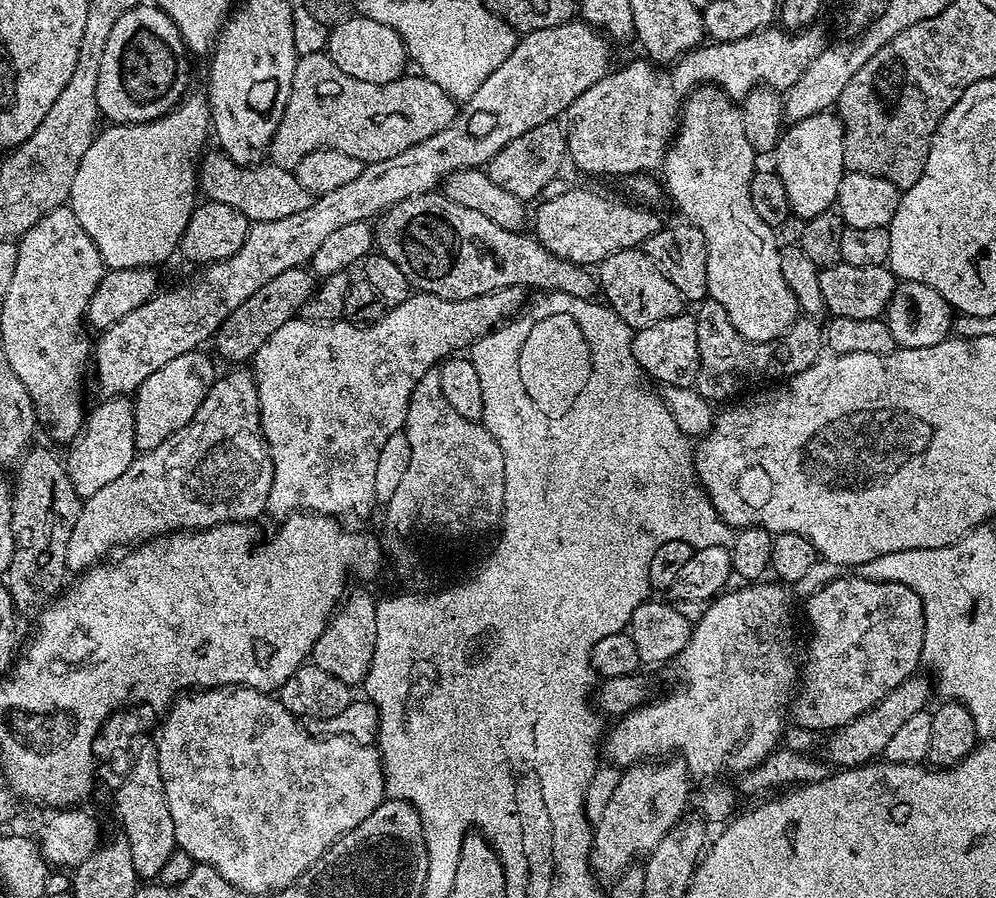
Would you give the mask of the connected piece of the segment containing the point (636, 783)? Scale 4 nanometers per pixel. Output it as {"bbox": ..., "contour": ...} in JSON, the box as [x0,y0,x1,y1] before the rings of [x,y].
{"bbox":[592,758,690,878],"contour":[[[664,758],[659,762],[641,762],[625,767],[620,773],[620,781],[610,797],[610,802],[603,811],[602,818],[592,829],[592,871],[597,877],[616,878],[641,858],[646,858],[666,838],[666,834],[675,826],[680,817],[685,815],[686,806],[690,804],[690,777],[688,767],[679,758]]]}

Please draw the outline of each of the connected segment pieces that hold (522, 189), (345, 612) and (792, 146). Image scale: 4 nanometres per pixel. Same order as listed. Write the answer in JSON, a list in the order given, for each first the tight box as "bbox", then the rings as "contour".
[{"bbox":[486,120,568,202],"contour":[[[551,120],[542,126],[534,126],[534,130],[526,130],[526,134],[502,146],[502,150],[498,150],[498,154],[494,154],[494,158],[488,161],[486,171],[495,184],[502,186],[502,190],[510,190],[510,194],[520,200],[532,202],[549,191],[547,188],[551,186],[552,179],[559,174],[560,167],[566,164],[567,160],[568,133],[565,125]]]},{"bbox":[311,592,378,686],"contour":[[[352,592],[341,599],[337,609],[332,613],[326,630],[314,642],[311,663],[316,664],[326,674],[334,674],[338,682],[349,686],[363,685],[374,658],[374,642],[378,642],[378,618],[376,617],[377,597],[368,592]]]},{"bbox":[774,111,846,222],"contour":[[[835,111],[819,112],[785,127],[774,149],[775,156],[774,171],[782,178],[782,186],[786,186],[786,198],[792,207],[793,217],[801,216],[801,221],[807,222],[816,216],[825,215],[835,205],[838,186],[846,171],[844,167],[844,127]]]}]

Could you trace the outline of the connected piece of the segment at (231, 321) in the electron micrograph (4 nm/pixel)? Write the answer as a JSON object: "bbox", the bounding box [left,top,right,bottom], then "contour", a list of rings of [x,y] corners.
{"bbox":[214,266,317,361],"contour":[[[304,266],[285,270],[278,274],[278,278],[270,278],[270,282],[262,286],[262,290],[254,290],[254,294],[250,294],[250,298],[246,298],[246,302],[242,302],[238,310],[224,319],[214,337],[215,355],[220,355],[224,360],[251,361],[262,342],[266,342],[266,338],[270,338],[274,330],[279,330],[281,326],[286,326],[286,322],[301,315],[303,307],[312,299],[317,288],[317,277]]]}

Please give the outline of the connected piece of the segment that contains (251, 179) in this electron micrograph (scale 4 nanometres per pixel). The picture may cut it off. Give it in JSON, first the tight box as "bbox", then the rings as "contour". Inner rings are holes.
{"bbox":[198,150,314,222],"contour":[[[221,150],[209,151],[198,164],[198,188],[209,201],[229,203],[251,222],[290,218],[298,210],[306,210],[314,199],[314,193],[302,186],[295,171],[279,168],[271,162],[255,166],[239,164]]]}

